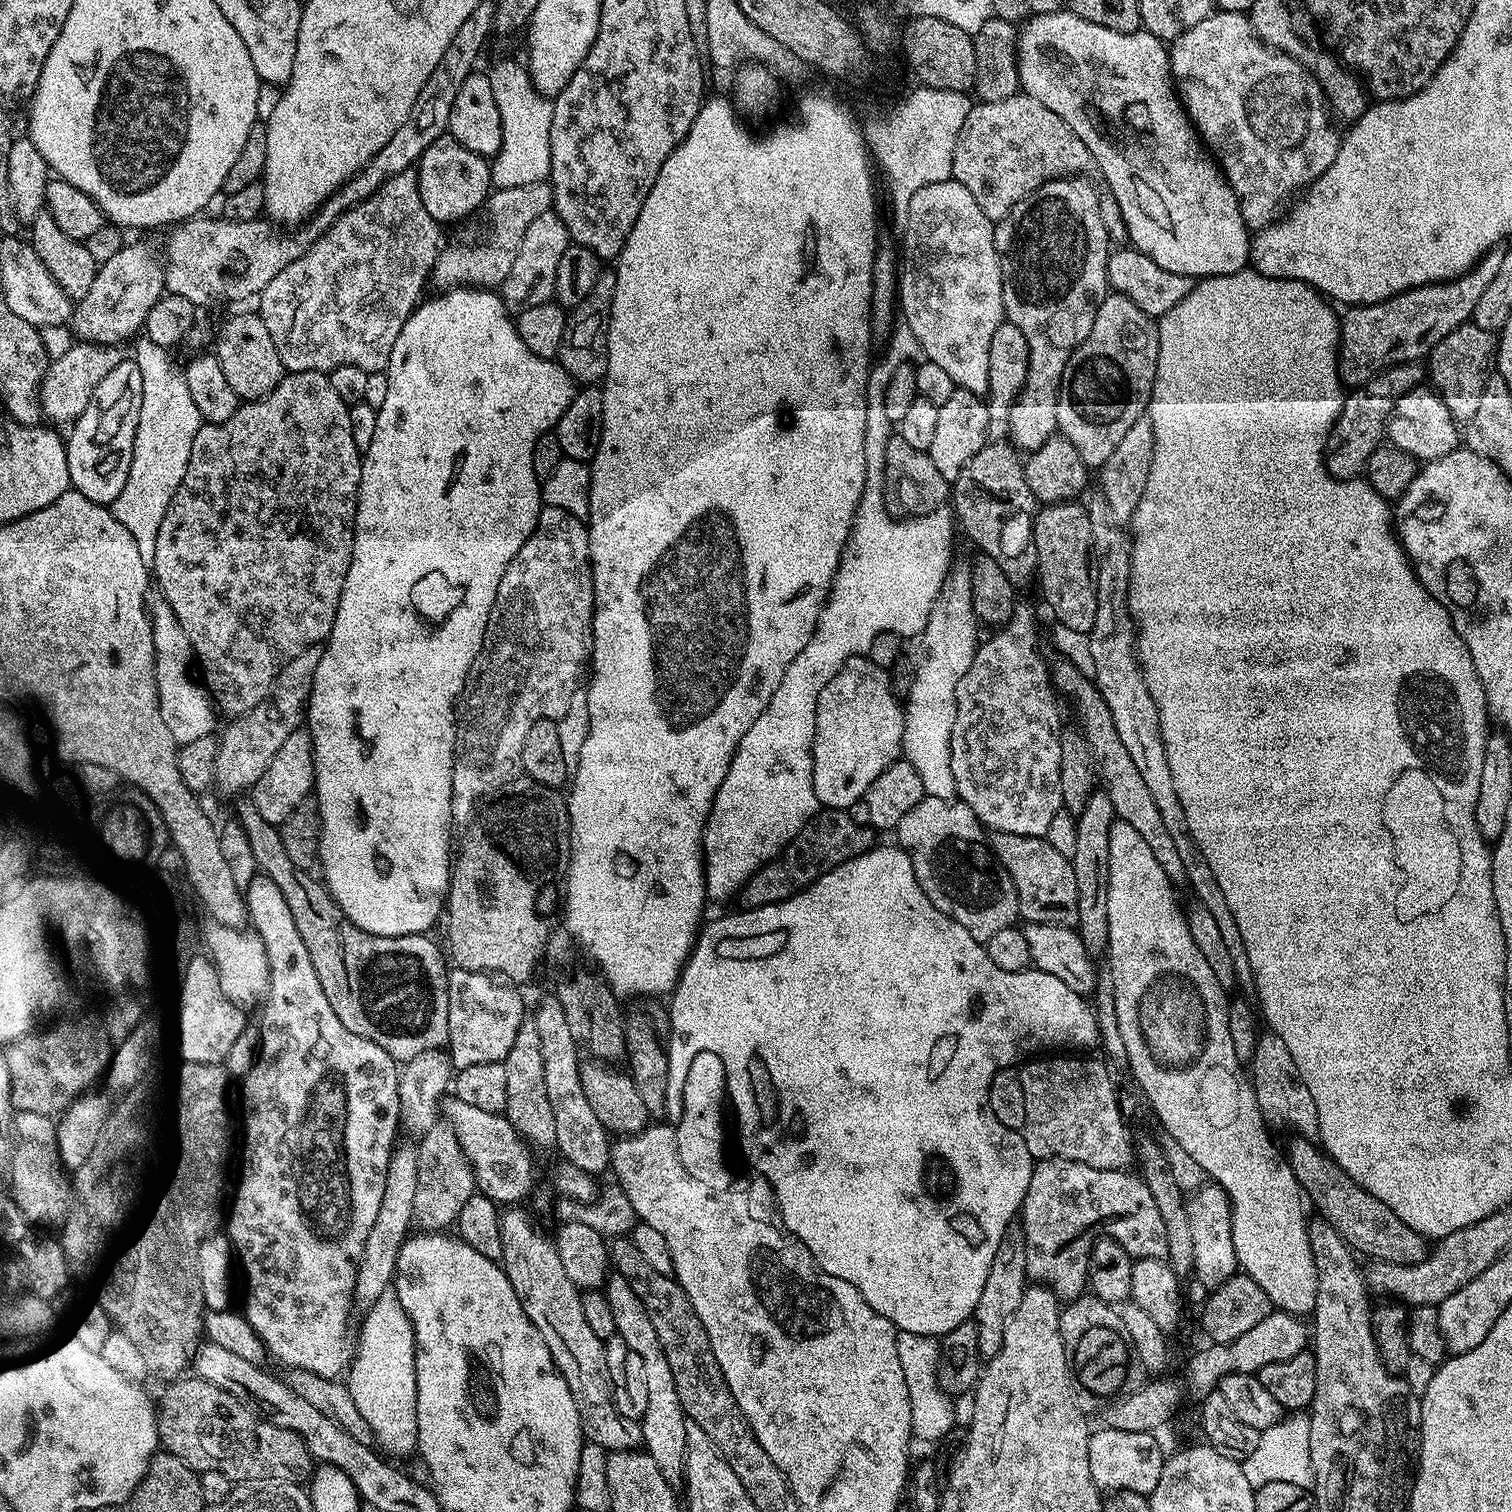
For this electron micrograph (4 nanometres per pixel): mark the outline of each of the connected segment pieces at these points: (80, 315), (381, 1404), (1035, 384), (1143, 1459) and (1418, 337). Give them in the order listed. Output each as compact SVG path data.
M125 243L114 258L99 265L90 291L75 305L70 327L75 339L90 344L123 345L123 340L139 333L146 314L154 310L154 302L166 292L166 268L148 244Z
M392 1290L384 1292L365 1316L368 1317L364 1326L358 1330L358 1355L346 1374L350 1398L354 1398L358 1414L366 1419L385 1453L413 1453L417 1442L417 1414L416 1335L412 1323Z
M1061 176L1042 185L1022 202L1018 202L995 225L998 262L1002 270L1004 314L1025 335L1029 350L1028 376L1009 414L1008 436L1021 453L1040 448L1042 442L1057 435L1058 394L1062 370L1070 362L1070 354L1090 334L1100 303L1110 294L1108 287L1108 257L1110 237L1100 213L1101 193L1096 192L1088 178Z
M1103 1426L1097 1427L1088 1437L1090 1442L1090 1474L1096 1487L1105 1493L1118 1491L1134 1491L1147 1496L1158 1486L1158 1478L1162 1478L1162 1466L1166 1452L1160 1449L1157 1438L1151 1432L1138 1430L1114 1430Z
M1497 246L1458 278L1439 284L1423 284L1377 304L1349 307L1340 320L1338 367L1341 381L1348 386L1359 386L1387 368L1423 361L1446 334L1471 321L1474 306L1478 306L1486 286L1490 286L1491 279L1498 274L1504 254L1505 249Z

